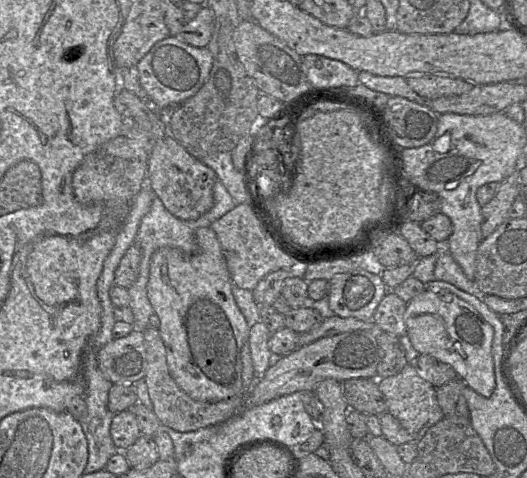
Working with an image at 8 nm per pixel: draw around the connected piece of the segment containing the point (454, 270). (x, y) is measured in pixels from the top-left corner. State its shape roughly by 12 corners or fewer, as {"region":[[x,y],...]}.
{"region":[[450,252],[437,254],[436,280],[483,300],[485,293],[465,276]]}

